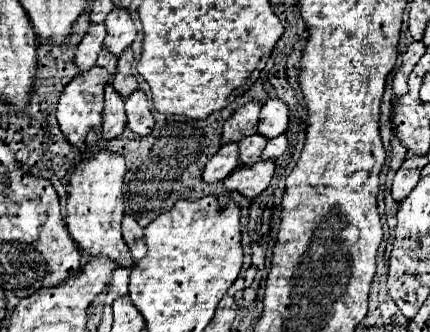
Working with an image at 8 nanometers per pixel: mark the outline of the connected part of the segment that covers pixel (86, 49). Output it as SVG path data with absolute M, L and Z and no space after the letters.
M91 24L87 34L83 36L81 44L75 50L75 64L79 72L87 72L89 68L95 66L99 52L103 50L103 40L107 36L105 24Z

